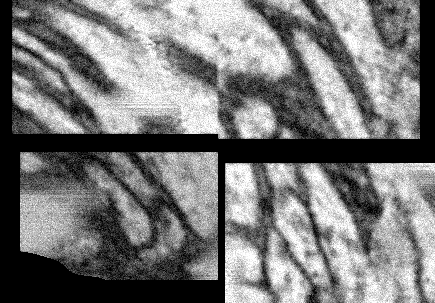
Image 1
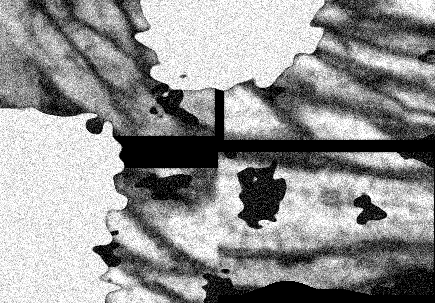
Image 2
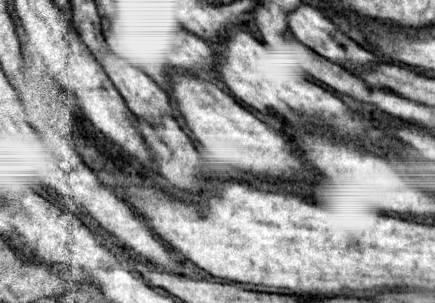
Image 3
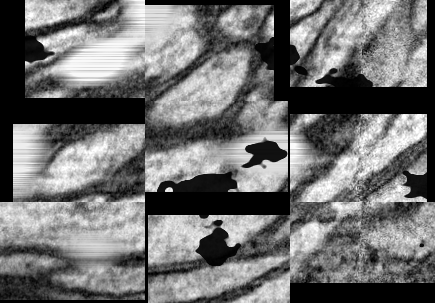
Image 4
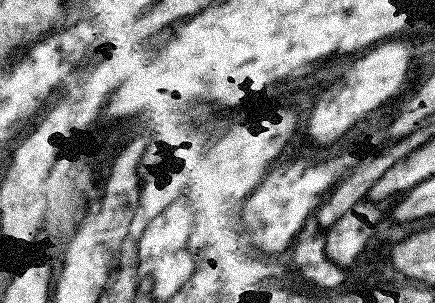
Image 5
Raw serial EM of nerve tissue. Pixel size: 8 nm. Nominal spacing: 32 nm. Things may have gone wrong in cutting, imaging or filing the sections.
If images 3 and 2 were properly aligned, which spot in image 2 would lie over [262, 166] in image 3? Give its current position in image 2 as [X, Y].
[243, 127]

